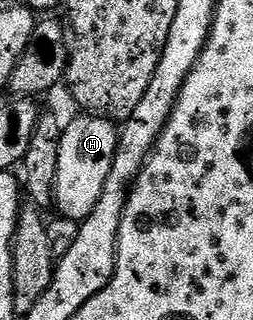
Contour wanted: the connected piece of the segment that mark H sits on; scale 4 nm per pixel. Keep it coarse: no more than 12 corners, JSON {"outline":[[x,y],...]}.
{"outline":[[81,116],[59,144],[55,210],[91,216],[115,160],[119,130]]}

